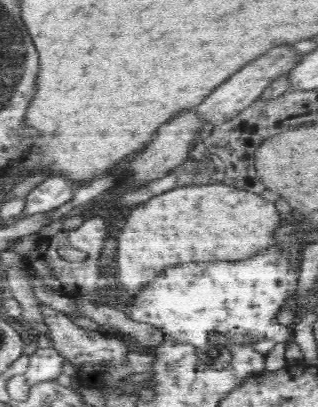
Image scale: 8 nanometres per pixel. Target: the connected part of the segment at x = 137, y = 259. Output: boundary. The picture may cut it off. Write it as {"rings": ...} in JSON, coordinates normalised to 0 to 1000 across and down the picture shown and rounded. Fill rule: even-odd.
{"rings":[[[701,450],[604,452],[597,459],[560,459],[547,469],[522,469],[484,489],[412,509],[409,523],[390,538],[390,553],[365,577],[371,590],[358,641],[358,651],[371,651],[365,686],[381,705],[421,727],[503,666],[541,656],[547,646],[780,636],[786,627],[805,627],[840,607],[871,600],[855,577],[881,541],[881,523],[862,509],[862,499],[824,489],[805,474],[761,469],[761,462]]]}

